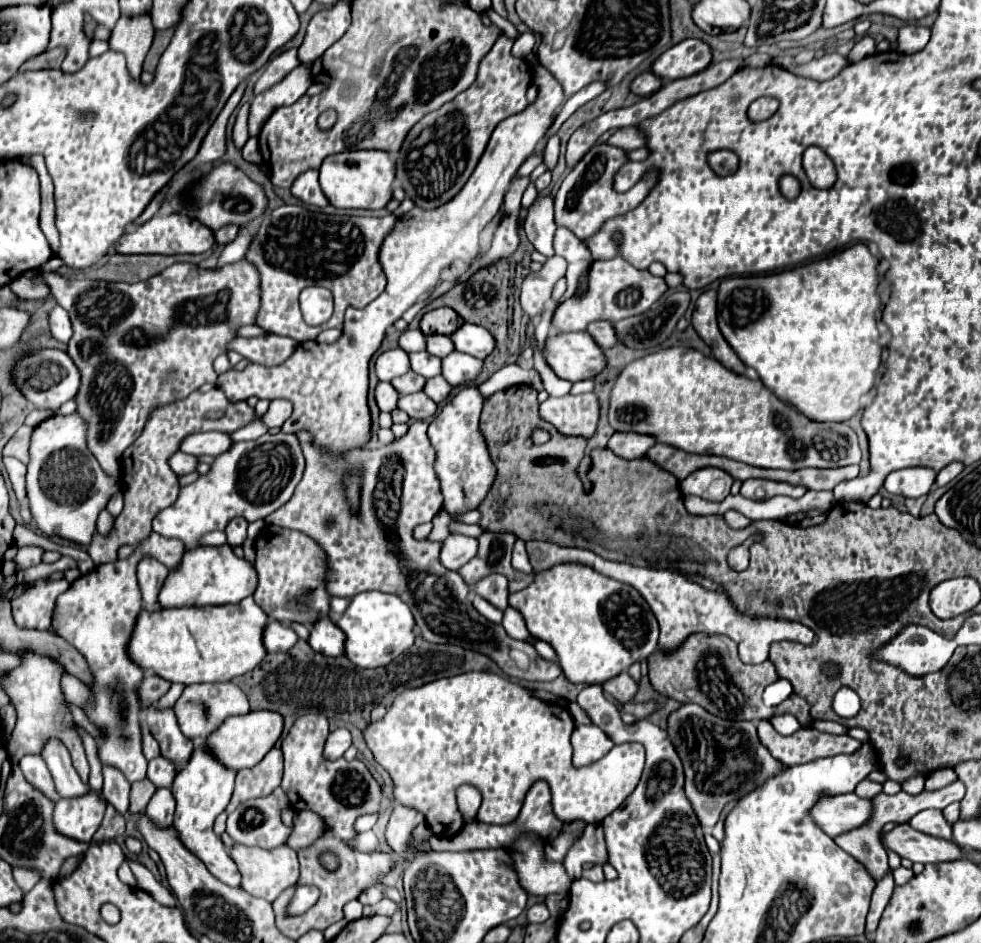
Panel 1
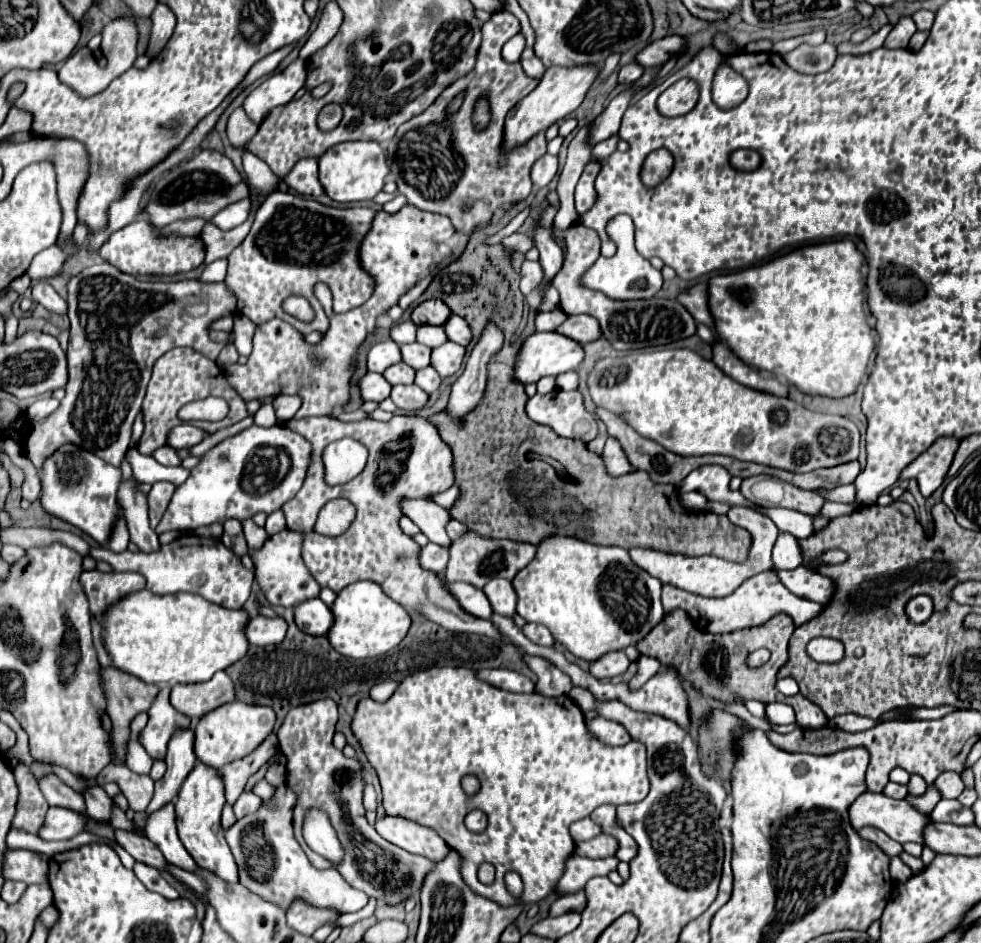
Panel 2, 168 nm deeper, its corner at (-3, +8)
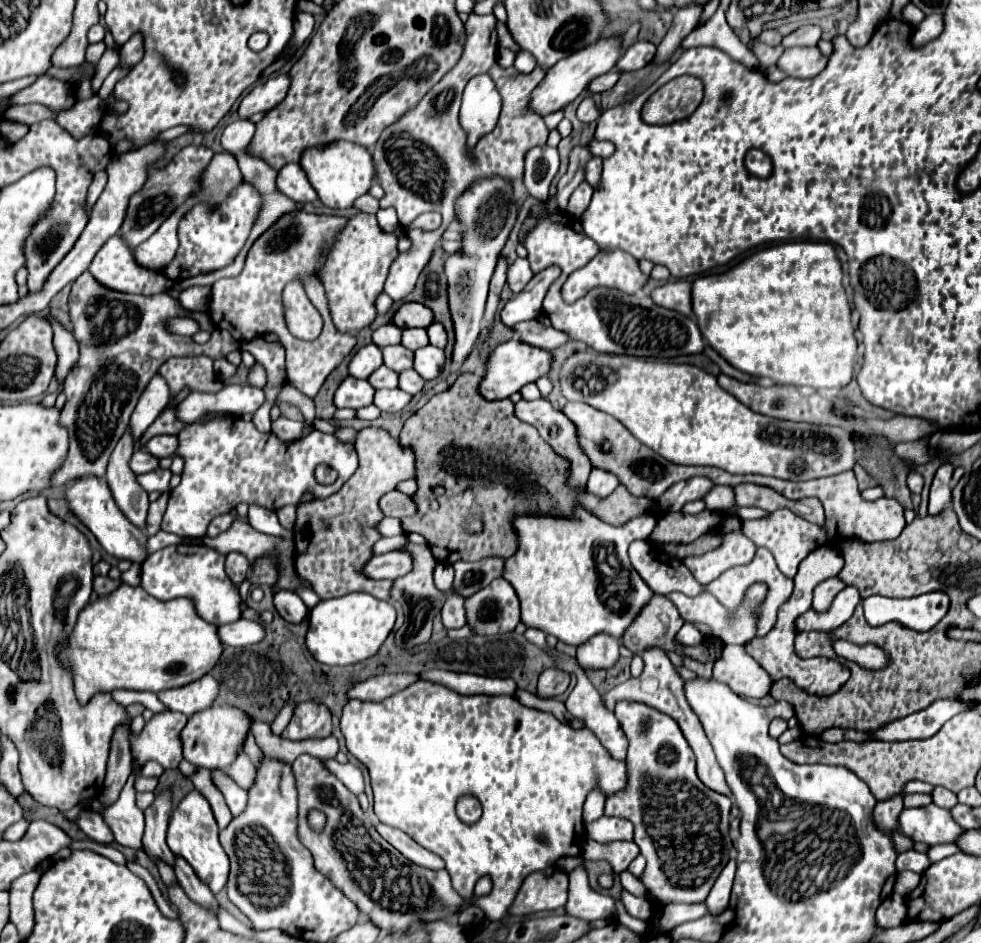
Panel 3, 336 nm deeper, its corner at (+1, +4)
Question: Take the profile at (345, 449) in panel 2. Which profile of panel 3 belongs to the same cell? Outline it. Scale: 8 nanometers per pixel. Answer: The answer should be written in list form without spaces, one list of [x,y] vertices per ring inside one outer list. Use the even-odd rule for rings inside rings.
[[[228,415],[228,417],[214,417],[208,423],[192,423],[186,425],[180,433],[178,433],[178,449],[176,453],[178,457],[184,459],[184,471],[182,471],[182,481],[176,489],[170,491],[170,499],[168,499],[168,509],[164,513],[164,521],[162,521],[162,529],[176,533],[180,537],[204,537],[206,535],[206,527],[208,523],[222,513],[228,513],[234,509],[236,503],[246,501],[246,503],[258,503],[262,507],[268,509],[280,509],[284,505],[290,503],[298,503],[300,495],[304,491],[312,491],[318,499],[330,497],[336,491],[340,491],[340,487],[354,475],[354,471],[358,469],[358,455],[356,449],[352,445],[340,443],[334,435],[326,435],[320,431],[312,431],[306,439],[302,441],[290,441],[284,443],[280,441],[274,433],[260,433],[254,423],[240,419],[238,415]],[[326,463],[330,467],[334,467],[338,471],[338,479],[332,485],[318,485],[314,481],[314,469],[316,465]]]

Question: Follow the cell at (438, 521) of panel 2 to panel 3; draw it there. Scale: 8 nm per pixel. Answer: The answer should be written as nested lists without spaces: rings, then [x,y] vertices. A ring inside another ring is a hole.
[[[390,491],[388,495],[384,495],[380,499],[380,509],[386,517],[402,519],[406,515],[412,515],[416,511],[416,505],[408,495],[404,495],[400,491]]]

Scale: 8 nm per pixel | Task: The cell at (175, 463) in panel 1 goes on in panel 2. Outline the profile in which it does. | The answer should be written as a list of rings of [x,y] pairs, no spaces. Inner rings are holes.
[[[164,445],[164,447],[160,447],[158,451],[154,451],[152,457],[154,457],[158,463],[162,463],[162,465],[182,465],[182,459],[178,457],[178,451],[172,449],[170,445]]]

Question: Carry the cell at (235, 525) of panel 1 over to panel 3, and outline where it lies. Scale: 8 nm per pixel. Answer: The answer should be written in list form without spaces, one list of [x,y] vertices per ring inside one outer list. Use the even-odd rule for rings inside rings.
[[[240,553],[226,555],[226,573],[236,587],[240,587],[240,583],[246,579],[248,571],[250,571],[250,561],[244,555],[240,555]]]

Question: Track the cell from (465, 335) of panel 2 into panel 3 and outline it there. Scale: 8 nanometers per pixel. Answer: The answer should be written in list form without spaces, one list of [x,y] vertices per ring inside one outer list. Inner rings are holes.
[[[432,323],[430,327],[426,327],[426,333],[428,333],[430,345],[440,347],[440,349],[446,347],[446,331],[444,331],[442,323]]]

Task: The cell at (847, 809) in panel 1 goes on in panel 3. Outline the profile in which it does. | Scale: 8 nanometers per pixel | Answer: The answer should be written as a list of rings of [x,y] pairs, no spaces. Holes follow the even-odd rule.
[[[934,803],[920,809],[904,809],[900,813],[900,831],[912,837],[912,841],[924,841],[928,845],[956,843],[964,833],[964,829],[952,819],[952,813]]]

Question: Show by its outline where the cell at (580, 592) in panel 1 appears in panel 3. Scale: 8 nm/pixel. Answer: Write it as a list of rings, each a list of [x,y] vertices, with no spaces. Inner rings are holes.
[[[574,505],[574,517],[516,515],[512,527],[518,535],[518,551],[504,561],[502,577],[516,589],[522,607],[522,623],[576,647],[600,631],[620,637],[624,627],[636,619],[640,607],[644,607],[652,597],[650,587],[640,579],[640,575],[636,575],[636,569],[628,561],[628,545],[636,539],[646,539],[654,525],[654,515],[640,515],[630,519],[626,525],[614,527],[590,515],[582,505]]]

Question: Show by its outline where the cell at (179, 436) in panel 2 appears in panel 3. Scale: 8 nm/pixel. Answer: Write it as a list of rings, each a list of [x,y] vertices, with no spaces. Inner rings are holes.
[[[158,435],[158,437],[152,437],[142,449],[148,451],[150,455],[154,455],[156,459],[162,459],[162,457],[174,455],[176,443],[178,443],[178,439],[174,435]]]

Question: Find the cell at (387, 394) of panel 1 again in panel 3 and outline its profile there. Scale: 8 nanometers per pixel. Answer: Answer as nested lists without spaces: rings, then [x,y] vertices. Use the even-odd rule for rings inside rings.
[[[346,377],[334,393],[334,405],[338,409],[342,407],[360,409],[364,405],[370,405],[372,399],[374,399],[374,387],[368,381],[360,381],[354,377]]]

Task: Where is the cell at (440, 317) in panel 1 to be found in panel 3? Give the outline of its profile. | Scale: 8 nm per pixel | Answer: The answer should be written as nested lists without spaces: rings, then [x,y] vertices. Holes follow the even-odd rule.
[[[404,303],[400,309],[392,315],[392,323],[400,329],[404,327],[428,327],[432,323],[432,311],[428,311],[420,303]]]

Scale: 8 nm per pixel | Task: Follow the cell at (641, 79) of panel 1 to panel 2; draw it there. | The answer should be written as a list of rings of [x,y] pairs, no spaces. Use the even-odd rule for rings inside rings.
[[[630,63],[630,65],[624,65],[618,73],[618,81],[620,83],[628,83],[628,85],[634,85],[640,77],[644,75],[644,67],[640,67],[638,63]]]

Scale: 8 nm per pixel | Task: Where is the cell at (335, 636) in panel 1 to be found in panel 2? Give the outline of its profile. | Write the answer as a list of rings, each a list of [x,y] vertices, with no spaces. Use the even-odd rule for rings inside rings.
[[[320,599],[300,603],[296,609],[296,625],[306,635],[326,635],[332,629],[332,611]]]

